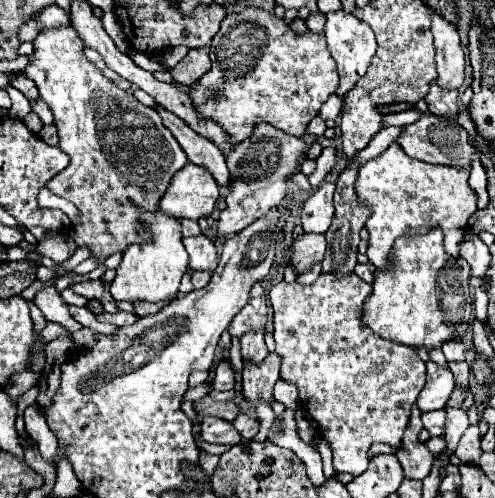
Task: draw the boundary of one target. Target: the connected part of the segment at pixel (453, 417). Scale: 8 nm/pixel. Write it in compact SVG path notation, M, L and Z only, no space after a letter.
M447 406L445 412L447 412L447 432L443 438L447 440L447 450L443 454L451 456L459 438L469 426L469 420L467 420L467 412L461 406Z

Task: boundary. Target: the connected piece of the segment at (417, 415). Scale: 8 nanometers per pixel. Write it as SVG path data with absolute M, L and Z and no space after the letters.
M413 406L409 426L405 430L405 436L403 436L403 444L395 454L405 470L405 476L411 480L423 480L425 476L429 476L431 466L433 466L431 450L417 440L421 430L423 430L421 412L417 410L417 406Z

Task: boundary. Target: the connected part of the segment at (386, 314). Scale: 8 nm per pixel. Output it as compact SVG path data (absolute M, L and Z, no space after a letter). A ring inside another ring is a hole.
M431 228L427 234L405 234L395 242L395 248L391 250L387 258L393 266L391 268L375 268L373 276L373 294L367 298L363 324L369 326L373 332L377 332L385 340L401 342L411 348L425 346L427 350L439 348L443 342L451 338L461 338L465 332L465 324L471 322L473 306L471 306L471 268L467 260L461 256L453 258L443 248L443 232L441 228Z

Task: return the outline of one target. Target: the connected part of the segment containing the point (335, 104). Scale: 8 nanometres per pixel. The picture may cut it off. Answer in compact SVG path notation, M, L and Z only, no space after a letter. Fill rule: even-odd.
M333 94L333 96L321 106L319 116L321 116L325 122L327 122L327 120L335 120L335 118L341 114L341 106L343 106L343 100Z

